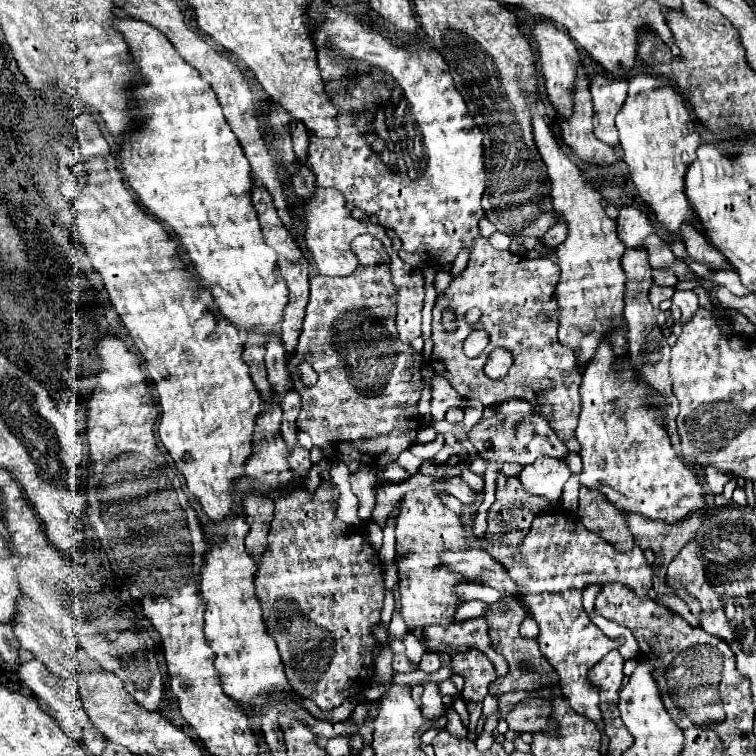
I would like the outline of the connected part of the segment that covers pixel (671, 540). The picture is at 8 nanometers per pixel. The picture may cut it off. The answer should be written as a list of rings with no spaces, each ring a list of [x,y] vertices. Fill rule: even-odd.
[[[622,511],[622,517],[626,519],[626,527],[632,533],[634,543],[642,549],[654,551],[656,569],[666,569],[672,557],[690,541],[690,537],[694,537],[698,523],[702,523],[702,517],[698,513],[690,513],[690,517],[674,525],[656,519],[648,521],[640,513]]]

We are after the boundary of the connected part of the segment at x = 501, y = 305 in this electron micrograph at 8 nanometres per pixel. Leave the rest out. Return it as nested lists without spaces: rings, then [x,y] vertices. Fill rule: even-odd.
[[[478,235],[472,243],[468,267],[452,277],[448,289],[436,299],[436,305],[432,309],[434,349],[430,355],[430,363],[438,375],[444,375],[450,381],[458,395],[466,399],[480,399],[482,405],[502,403],[514,397],[522,397],[528,401],[544,397],[548,403],[556,399],[558,417],[552,417],[550,425],[560,439],[566,439],[574,437],[574,425],[578,423],[578,385],[582,377],[576,369],[574,351],[558,341],[558,307],[554,305],[554,277],[558,277],[558,265],[554,265],[554,259],[550,255],[530,259],[526,255],[498,251],[490,245],[488,237]],[[446,307],[452,307],[456,311],[458,327],[455,334],[446,335],[440,323],[442,311]],[[472,307],[478,307],[482,311],[478,323],[474,325],[466,323],[464,319],[468,309]],[[474,329],[484,329],[490,335],[490,343],[480,357],[468,359],[462,353],[462,341]],[[498,347],[508,349],[514,357],[510,377],[504,377],[502,381],[494,381],[484,373],[484,365],[490,353]]]

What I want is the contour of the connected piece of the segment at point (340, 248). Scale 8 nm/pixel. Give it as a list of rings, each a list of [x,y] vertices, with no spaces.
[[[316,187],[314,193],[304,201],[304,243],[310,263],[310,276],[330,275],[330,277],[342,277],[346,273],[352,273],[356,269],[356,259],[354,253],[350,251],[350,241],[360,235],[360,233],[370,233],[374,225],[362,225],[356,221],[350,211],[346,209],[346,199],[338,189],[324,189]]]

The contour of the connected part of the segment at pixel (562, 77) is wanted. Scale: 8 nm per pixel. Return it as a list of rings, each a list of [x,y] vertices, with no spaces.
[[[536,21],[532,25],[532,39],[534,39],[536,51],[538,51],[538,69],[540,69],[542,77],[544,77],[546,97],[554,105],[558,115],[568,117],[570,109],[572,109],[570,85],[574,85],[574,73],[576,73],[578,59],[580,59],[578,49],[576,49],[574,41],[564,31],[560,31],[552,21]]]

